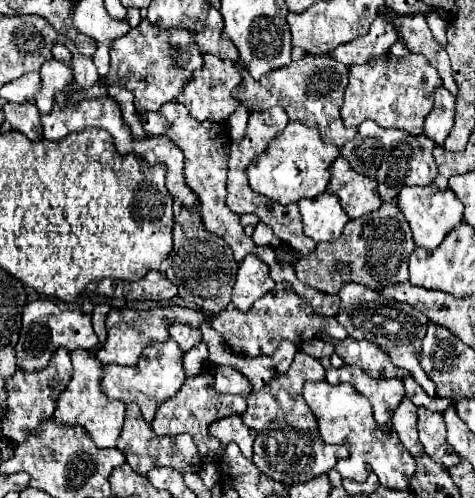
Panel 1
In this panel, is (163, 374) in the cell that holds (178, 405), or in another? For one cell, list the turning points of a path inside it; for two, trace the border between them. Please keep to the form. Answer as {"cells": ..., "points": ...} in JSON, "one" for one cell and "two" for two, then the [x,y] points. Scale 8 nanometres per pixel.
{"cells":"two","points":[[151,425],[159,406],[175,396],[185,383],[186,378]]}

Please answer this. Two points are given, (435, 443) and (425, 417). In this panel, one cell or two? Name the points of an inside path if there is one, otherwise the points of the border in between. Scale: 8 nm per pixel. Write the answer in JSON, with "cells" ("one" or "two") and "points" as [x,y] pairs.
{"cells":"one","points":[[431,429]]}

